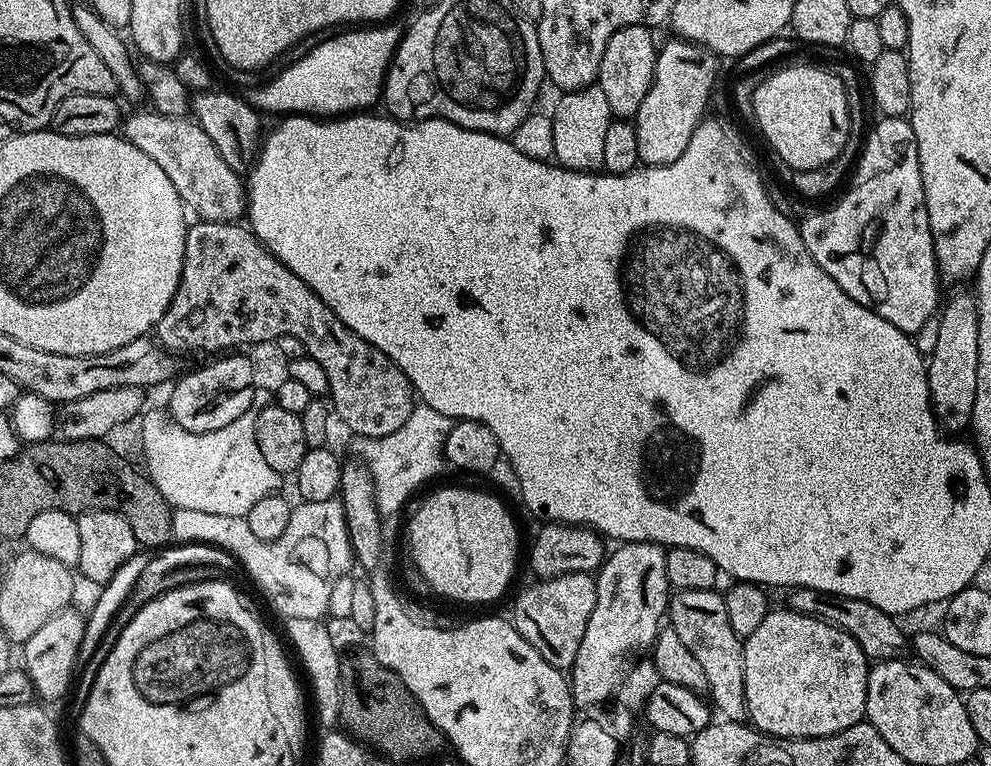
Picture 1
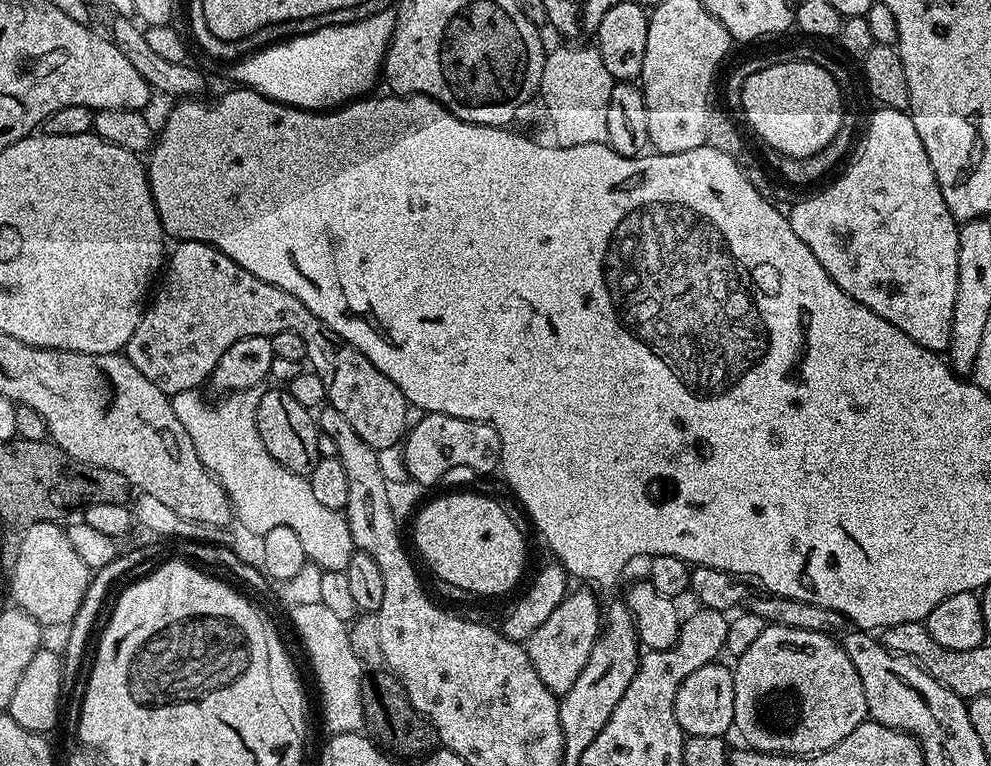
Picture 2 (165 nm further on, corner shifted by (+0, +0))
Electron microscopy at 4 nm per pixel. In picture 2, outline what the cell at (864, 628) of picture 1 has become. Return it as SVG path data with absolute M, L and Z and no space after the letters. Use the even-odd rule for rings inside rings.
M697 564L690 571L690 592L691 595L696 595L697 605L700 608L709 608L715 612L728 614L746 605L747 612L758 614L758 618L762 618L765 625L777 624L794 630L810 630L811 632L829 632L832 634L840 634L845 631L846 621L842 614L838 614L838 610L830 610L826 606L802 602L798 598L786 598L785 596L773 596L771 594L752 596L748 600L748 588L744 584L747 583L743 579L733 576L730 572L718 570L714 566Z

